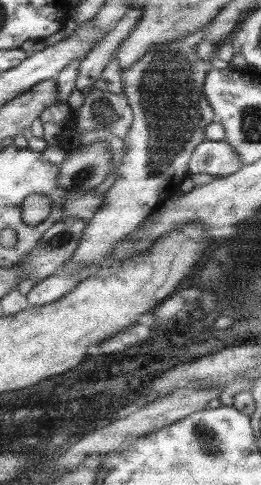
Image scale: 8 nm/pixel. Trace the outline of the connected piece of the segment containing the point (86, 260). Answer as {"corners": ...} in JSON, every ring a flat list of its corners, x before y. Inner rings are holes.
{"corners":[[185,35,173,41,157,43,149,51,145,51,133,65,123,69,123,95,131,108,131,125,123,137,123,153,119,161,118,173,109,190,103,194,104,199,96,212,86,221,83,234,74,255,65,271,59,275,51,275,33,284,27,295,28,305,37,307,49,304,73,290,81,279,92,276,101,267,111,249,127,235,141,226,141,223,153,213,163,202,170,200,172,194,180,190,180,186,188,177,187,162,197,144,205,140,205,127,213,121,213,111,203,97,203,80,207,74,207,62,197,55,195,35]]}

